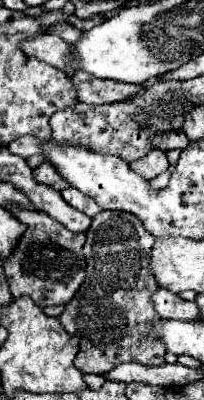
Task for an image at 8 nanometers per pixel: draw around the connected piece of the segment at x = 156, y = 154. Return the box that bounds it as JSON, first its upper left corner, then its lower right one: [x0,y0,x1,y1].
[130,149,170,181]

